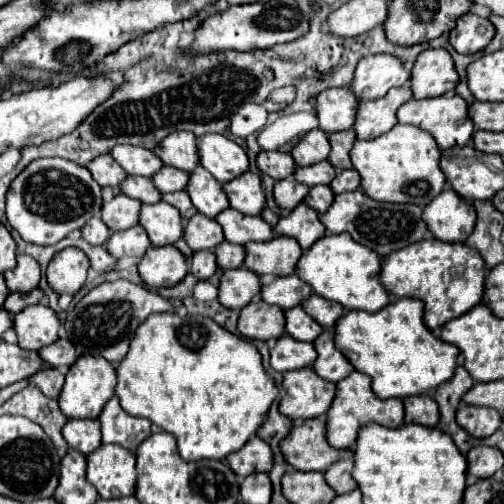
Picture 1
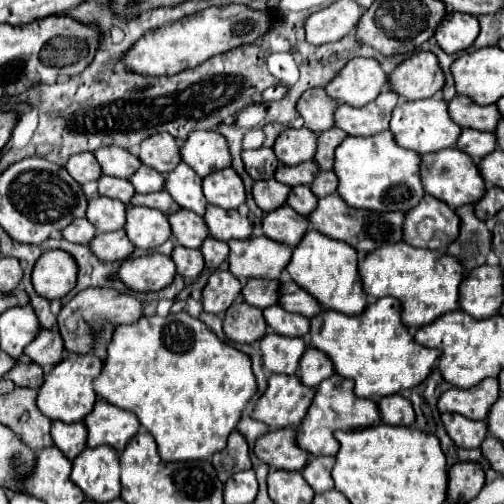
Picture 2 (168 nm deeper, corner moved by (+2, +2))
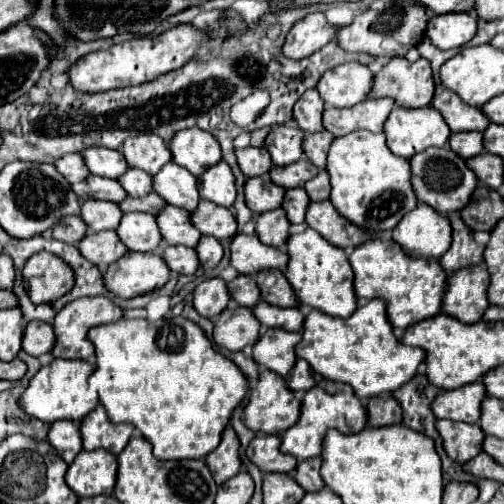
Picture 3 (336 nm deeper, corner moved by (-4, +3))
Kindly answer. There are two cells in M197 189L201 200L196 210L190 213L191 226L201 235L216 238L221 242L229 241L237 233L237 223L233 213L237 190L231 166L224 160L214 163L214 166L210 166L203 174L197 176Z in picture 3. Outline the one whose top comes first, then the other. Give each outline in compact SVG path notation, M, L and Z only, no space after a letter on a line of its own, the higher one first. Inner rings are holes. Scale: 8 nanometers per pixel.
M224 160L214 163L214 166L210 166L203 174L197 176L197 189L200 199L233 209L237 196L235 177L231 166Z
M201 199L196 210L190 213L190 223L199 234L216 238L221 242L229 241L237 233L233 209L218 206L204 199Z

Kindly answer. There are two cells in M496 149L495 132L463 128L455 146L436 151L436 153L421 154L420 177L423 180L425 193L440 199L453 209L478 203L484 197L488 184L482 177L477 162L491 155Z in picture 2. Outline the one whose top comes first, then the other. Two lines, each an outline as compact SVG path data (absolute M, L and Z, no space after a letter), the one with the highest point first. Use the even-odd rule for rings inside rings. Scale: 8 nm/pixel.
M463 128L455 146L468 153L475 162L479 162L480 159L491 155L492 151L497 149L497 137L495 132Z
M457 146L436 151L436 153L421 154L420 177L423 180L425 193L440 199L453 209L478 203L484 197L488 186L477 162Z

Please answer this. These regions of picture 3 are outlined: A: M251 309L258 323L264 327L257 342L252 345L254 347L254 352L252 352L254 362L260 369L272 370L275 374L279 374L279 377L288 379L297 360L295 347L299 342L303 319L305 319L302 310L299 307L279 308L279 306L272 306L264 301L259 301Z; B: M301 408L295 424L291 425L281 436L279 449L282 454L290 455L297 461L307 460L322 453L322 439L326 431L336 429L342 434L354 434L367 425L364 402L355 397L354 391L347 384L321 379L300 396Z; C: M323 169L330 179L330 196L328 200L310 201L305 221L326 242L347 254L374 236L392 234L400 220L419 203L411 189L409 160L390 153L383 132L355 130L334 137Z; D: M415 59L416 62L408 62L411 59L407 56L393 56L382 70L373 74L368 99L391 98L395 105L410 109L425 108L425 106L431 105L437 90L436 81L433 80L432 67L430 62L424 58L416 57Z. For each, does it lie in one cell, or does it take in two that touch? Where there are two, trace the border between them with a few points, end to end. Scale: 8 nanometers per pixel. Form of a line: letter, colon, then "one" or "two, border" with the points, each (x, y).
A: two, border (264, 329), (277, 326), (299, 332)
B: one
C: two, border (329, 199), (330, 204), (342, 218), (373, 236)
D: one

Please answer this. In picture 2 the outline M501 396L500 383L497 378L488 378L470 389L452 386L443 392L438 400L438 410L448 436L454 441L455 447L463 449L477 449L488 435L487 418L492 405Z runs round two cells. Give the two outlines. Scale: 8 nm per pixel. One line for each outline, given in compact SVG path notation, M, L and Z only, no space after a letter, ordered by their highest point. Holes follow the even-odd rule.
M488 378L470 389L452 386L443 392L437 406L441 413L458 413L468 419L487 420L489 411L501 396L497 378Z
M441 413L441 420L455 447L477 449L488 435L487 420L468 419L458 413Z

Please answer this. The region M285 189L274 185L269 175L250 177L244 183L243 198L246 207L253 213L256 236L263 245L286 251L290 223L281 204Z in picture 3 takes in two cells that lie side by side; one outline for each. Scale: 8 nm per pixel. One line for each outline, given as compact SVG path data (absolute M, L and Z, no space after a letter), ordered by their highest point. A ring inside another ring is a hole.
M269 175L250 177L244 183L243 198L253 215L281 208L285 189L274 185Z
M283 208L261 212L254 217L256 219L255 234L258 236L259 242L278 248L280 251L286 251L286 242L290 235L288 229L291 224L288 223Z

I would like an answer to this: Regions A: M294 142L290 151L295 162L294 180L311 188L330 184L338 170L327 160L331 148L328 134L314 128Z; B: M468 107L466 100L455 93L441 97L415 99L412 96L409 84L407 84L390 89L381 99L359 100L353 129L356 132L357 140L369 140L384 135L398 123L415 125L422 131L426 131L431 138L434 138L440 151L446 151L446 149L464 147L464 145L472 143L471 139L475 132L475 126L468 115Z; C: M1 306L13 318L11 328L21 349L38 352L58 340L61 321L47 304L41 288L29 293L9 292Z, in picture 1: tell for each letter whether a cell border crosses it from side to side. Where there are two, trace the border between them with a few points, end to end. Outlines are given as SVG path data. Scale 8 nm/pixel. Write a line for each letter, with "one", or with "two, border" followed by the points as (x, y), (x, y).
A: two, border (326, 160), (319, 160), (306, 166), (295, 166)
B: two, border (412, 98), (404, 102), (397, 109), (396, 117), (398, 122)
C: two, border (45, 300), (22, 308), (12, 317)

